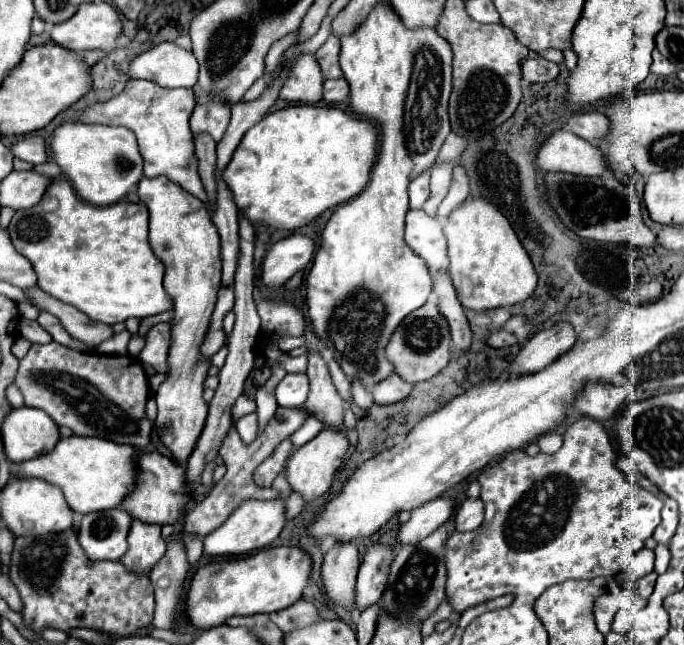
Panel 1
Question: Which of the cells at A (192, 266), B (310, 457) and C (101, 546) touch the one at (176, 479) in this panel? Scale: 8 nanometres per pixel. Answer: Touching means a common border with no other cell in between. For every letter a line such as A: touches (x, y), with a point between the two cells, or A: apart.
A: touches (178, 462)
B: apart
C: touches (126, 510)

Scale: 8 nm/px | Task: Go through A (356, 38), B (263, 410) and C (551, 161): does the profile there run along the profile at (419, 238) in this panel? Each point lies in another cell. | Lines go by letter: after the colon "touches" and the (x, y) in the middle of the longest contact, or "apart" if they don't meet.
A: touches (411, 247)
B: apart
C: apart

